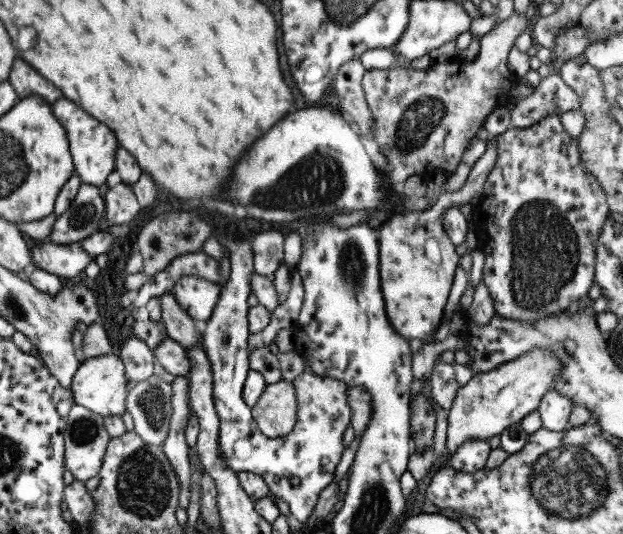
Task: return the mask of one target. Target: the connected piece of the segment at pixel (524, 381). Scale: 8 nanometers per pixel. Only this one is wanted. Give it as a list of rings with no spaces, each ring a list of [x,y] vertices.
[[[535,347],[490,371],[473,374],[466,385],[459,387],[451,406],[446,410],[445,448],[449,455],[457,451],[461,443],[498,435],[534,411],[544,393],[552,390],[560,366],[557,355],[551,349]]]

